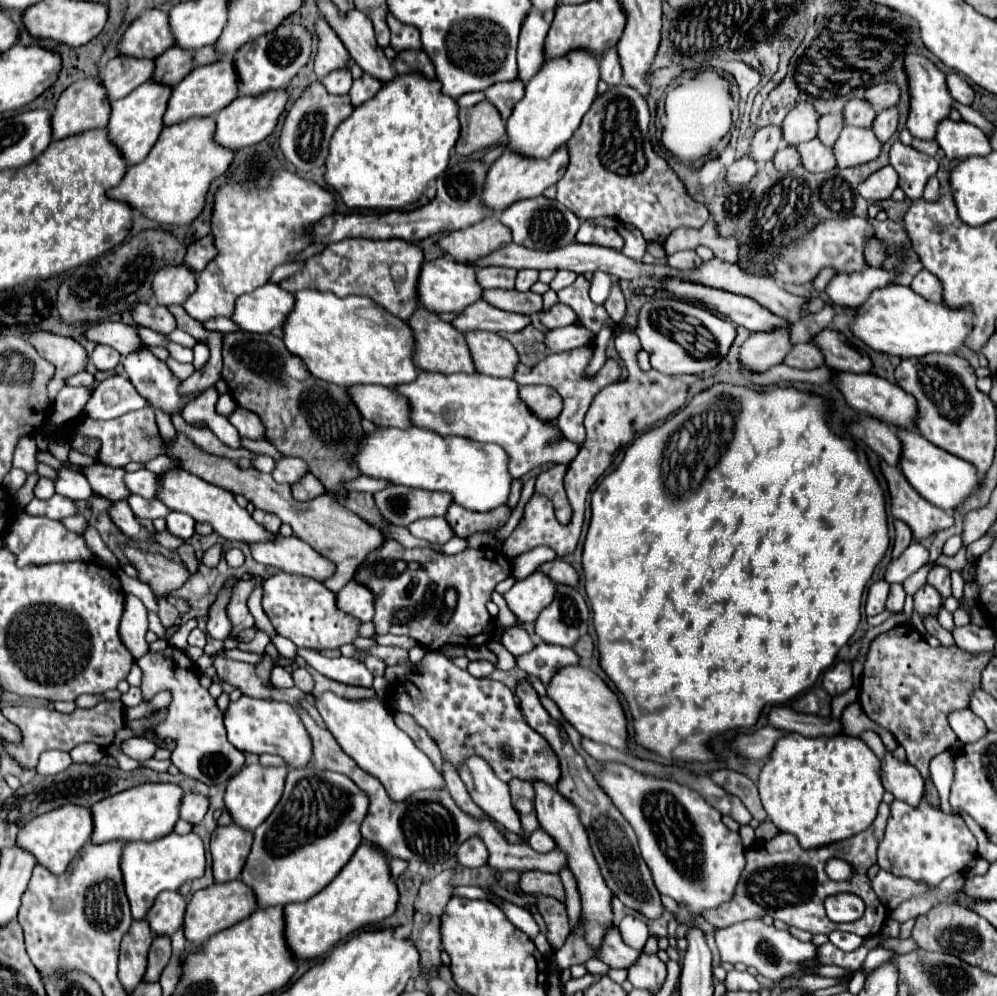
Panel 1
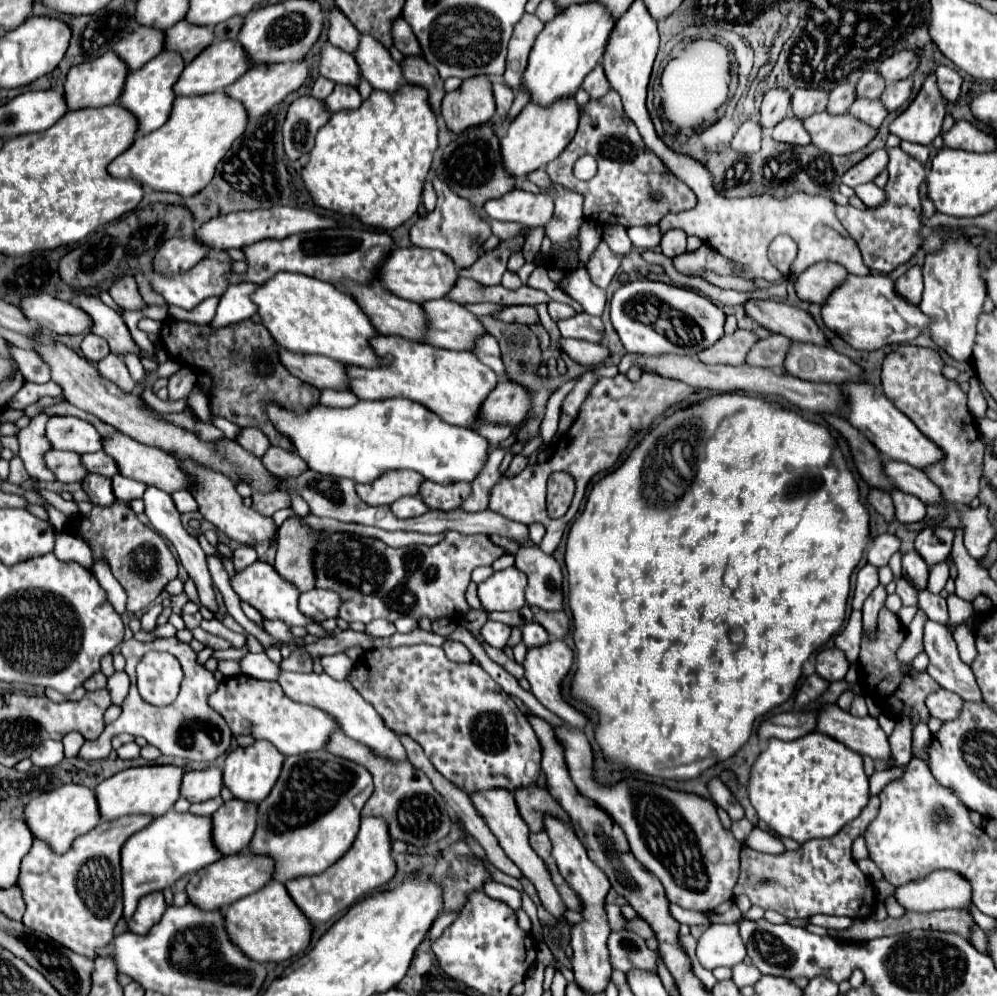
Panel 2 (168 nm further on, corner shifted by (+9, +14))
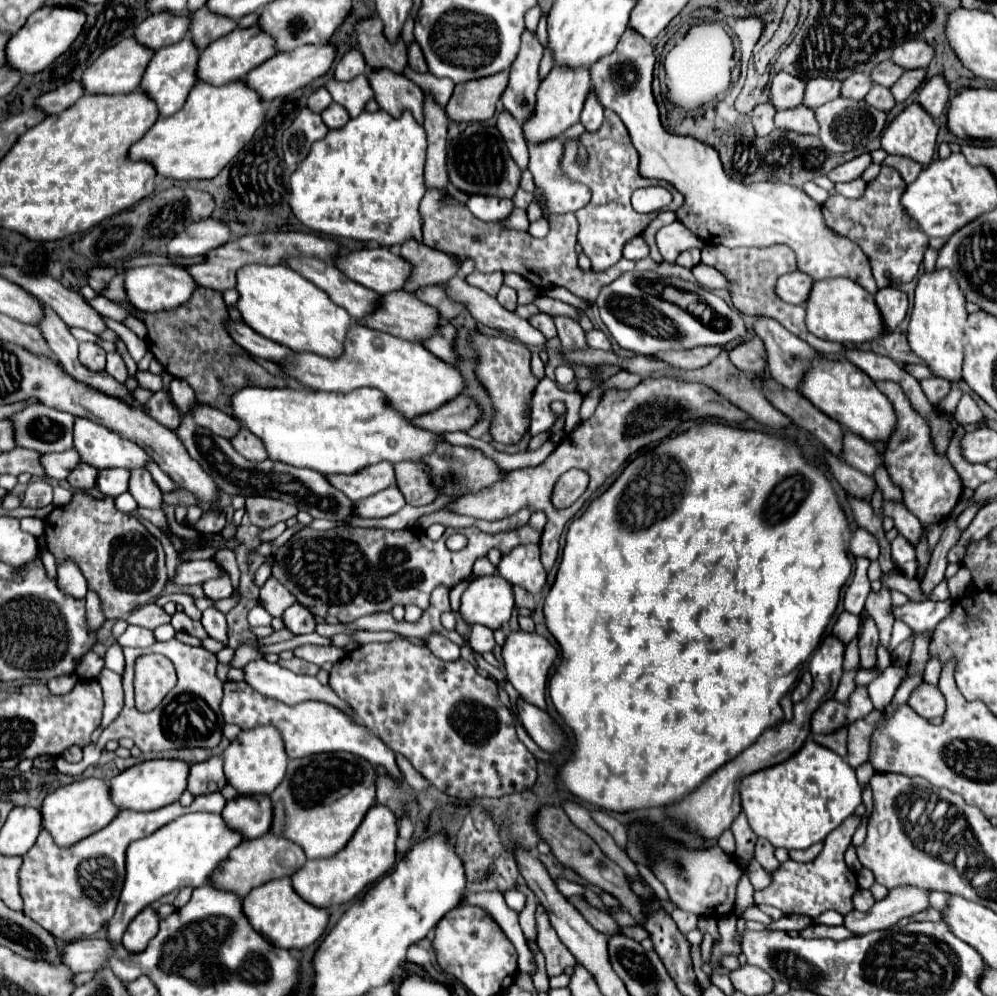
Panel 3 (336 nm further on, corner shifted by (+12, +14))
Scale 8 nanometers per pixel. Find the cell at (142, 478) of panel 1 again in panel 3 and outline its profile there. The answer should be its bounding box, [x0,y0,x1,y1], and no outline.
[40,449,80,479]

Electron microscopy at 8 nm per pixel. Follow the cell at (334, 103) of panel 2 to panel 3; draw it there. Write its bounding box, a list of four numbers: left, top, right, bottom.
[322,105,348,129]

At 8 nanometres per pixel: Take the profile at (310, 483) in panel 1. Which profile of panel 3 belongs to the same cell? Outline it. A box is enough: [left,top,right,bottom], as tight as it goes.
[230,429,266,461]

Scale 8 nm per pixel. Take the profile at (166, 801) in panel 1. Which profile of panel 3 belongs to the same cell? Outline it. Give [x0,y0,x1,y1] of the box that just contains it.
[110,759,190,811]

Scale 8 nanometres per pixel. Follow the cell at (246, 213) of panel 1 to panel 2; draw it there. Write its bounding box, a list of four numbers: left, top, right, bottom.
[151,251,233,309]

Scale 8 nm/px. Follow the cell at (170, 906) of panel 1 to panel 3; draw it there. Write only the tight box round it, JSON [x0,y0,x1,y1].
[122,907,160,953]

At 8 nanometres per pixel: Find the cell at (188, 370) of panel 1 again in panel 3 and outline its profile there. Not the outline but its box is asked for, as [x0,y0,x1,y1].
[86,295,132,323]

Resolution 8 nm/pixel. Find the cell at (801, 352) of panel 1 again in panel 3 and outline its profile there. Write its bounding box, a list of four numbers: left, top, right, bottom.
[728,337,766,373]

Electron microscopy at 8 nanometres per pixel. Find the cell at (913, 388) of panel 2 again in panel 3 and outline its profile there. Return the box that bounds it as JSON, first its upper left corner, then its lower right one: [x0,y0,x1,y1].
[876,381,962,579]

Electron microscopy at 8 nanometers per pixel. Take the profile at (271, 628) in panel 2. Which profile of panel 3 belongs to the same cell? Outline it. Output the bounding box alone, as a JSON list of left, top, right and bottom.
[248,605,272,627]

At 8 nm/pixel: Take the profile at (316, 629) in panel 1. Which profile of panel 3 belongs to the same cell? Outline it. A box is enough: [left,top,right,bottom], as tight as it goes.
[170,561,220,585]

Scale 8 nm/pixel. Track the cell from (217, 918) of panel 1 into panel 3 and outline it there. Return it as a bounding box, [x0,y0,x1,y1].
[210,833,306,895]

